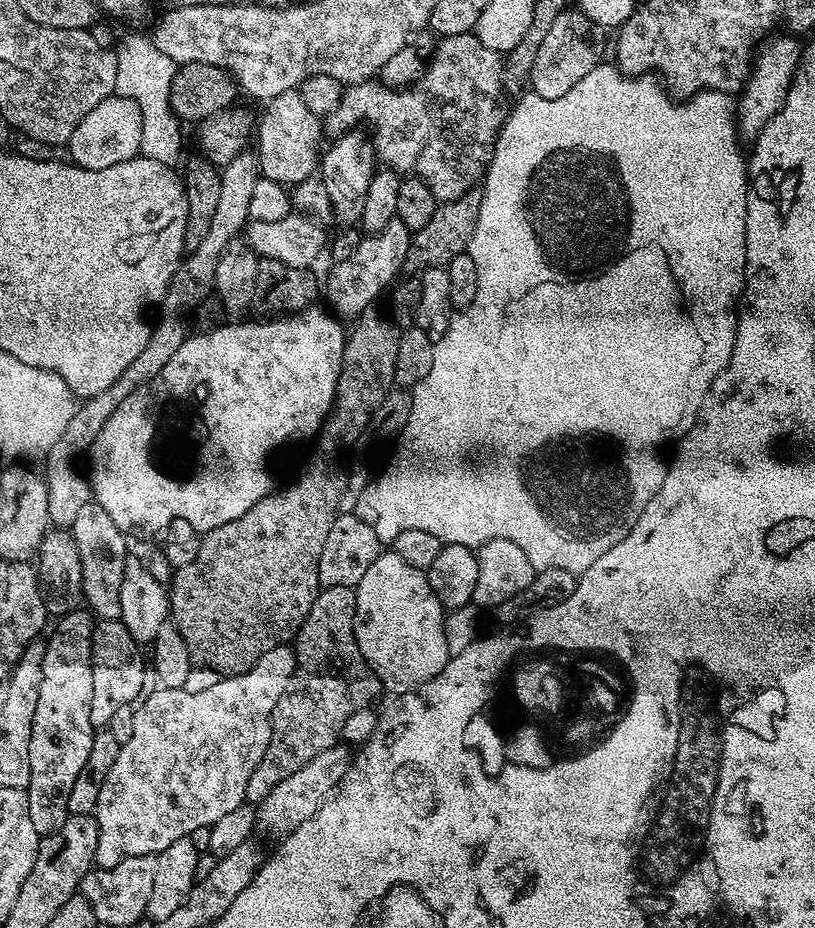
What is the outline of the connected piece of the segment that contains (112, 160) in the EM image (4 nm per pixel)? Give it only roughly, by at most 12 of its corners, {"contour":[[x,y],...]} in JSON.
{"contour":[[110,95],[68,147],[79,168],[106,170],[139,155],[141,111]]}

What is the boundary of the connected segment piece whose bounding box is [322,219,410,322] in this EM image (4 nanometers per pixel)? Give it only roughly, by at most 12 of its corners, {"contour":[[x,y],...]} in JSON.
{"contour":[[398,219],[360,239],[322,280],[344,322],[401,275],[410,231]]}

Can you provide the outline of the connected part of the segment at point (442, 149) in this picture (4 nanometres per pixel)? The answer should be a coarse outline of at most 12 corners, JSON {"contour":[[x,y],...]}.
{"contour":[[442,36],[407,87],[347,85],[337,138],[368,120],[375,159],[437,201],[485,178],[505,57]]}

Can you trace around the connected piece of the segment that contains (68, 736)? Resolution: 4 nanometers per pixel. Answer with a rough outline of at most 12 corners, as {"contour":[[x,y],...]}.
{"contour":[[59,617],[26,745],[30,822],[68,820],[94,735],[94,620]]}

